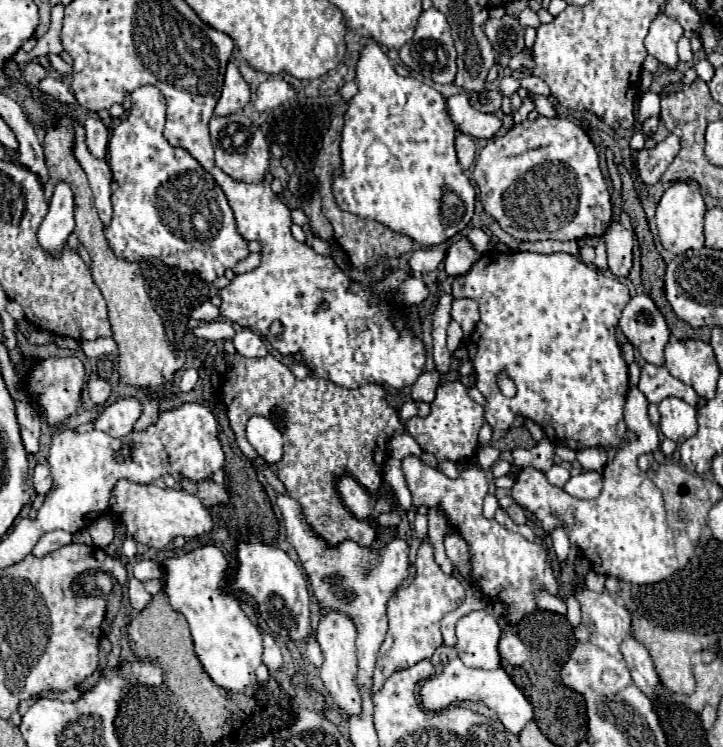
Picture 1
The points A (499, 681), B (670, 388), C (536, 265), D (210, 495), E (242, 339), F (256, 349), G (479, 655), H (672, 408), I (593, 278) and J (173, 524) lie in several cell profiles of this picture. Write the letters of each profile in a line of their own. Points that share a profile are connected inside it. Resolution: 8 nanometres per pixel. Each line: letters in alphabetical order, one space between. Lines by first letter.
A
B
C I
D
E F
G
H
J

